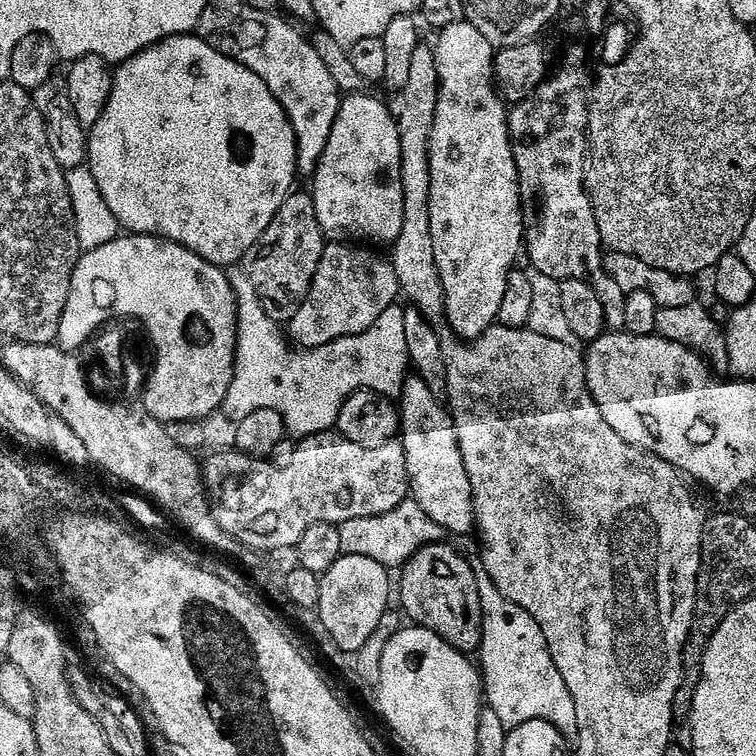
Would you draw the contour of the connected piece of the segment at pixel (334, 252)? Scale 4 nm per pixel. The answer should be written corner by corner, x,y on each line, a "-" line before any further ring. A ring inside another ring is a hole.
332,242
325,247
324,257
320,259
310,294
302,302
296,317
290,322
291,339
301,349
314,349
326,346
328,343
338,342
339,339
369,332
374,322
382,318
387,308
397,303
395,300
396,296
401,295
401,284
398,274
395,273
393,261
387,255
386,257
379,256
376,252
379,251
369,250
364,246
353,246
348,242

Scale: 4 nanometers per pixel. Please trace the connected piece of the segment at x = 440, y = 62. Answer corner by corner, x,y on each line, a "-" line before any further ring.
461,22
443,29
439,33
440,41
434,44
437,62
438,78
440,79
439,100
437,102
436,118
433,122
432,141
429,146
429,174
432,175
432,185
429,187
429,220
432,223
434,258
437,262
438,274
445,290
446,320
452,323
451,331
465,342
476,340
484,335
500,319
503,310
503,299
506,298
508,279
517,267
516,259
520,256
520,247
525,247
524,212
520,209
520,192
522,185
520,174
516,169
516,158
512,153
512,135
508,132
510,117
509,105
505,97
498,91
494,83
494,49
492,43
485,38
472,24

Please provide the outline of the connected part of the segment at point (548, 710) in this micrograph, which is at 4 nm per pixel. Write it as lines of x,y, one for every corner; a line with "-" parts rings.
481,571
477,575
476,585
484,607
484,642
478,649
478,657
480,656
481,662
484,663
482,675
486,681
486,692
490,697
490,704
508,704
508,708
520,708
520,704
524,704
524,716
533,716
535,720
548,720
564,734
575,733
578,728
576,703
550,654
542,630
526,610
507,600
496,589
488,572

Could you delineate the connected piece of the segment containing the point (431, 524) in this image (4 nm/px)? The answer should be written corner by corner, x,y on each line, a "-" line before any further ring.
414,498
403,500
398,507
384,515
348,520
339,525
339,530
343,555
372,558
389,570
405,567
421,549
441,543
446,536
444,528
434,522

